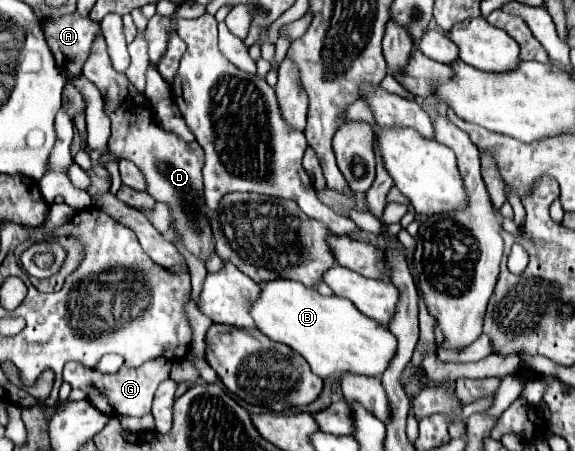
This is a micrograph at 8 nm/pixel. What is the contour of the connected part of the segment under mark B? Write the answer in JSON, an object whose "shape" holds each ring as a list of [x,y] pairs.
{"shape":[[[276,278],[262,282],[258,298],[250,302],[250,316],[262,334],[298,352],[320,378],[344,372],[378,378],[396,352],[392,332],[360,314],[350,300],[338,296],[326,298],[296,280]]]}

